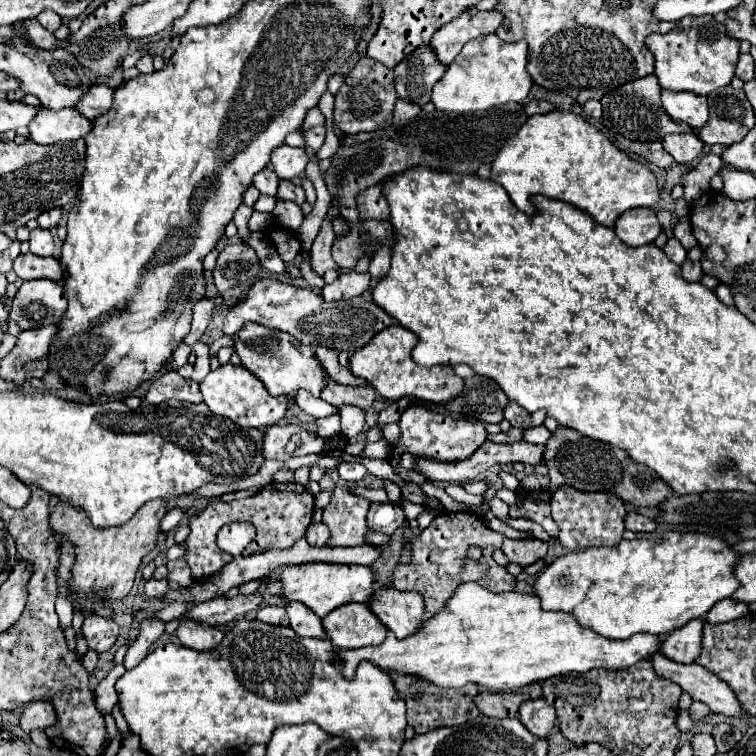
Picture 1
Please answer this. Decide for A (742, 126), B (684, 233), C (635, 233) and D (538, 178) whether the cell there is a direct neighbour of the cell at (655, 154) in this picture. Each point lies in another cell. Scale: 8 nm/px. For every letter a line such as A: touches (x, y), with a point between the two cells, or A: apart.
A: apart
B: apart
C: apart
D: touches (632, 155)

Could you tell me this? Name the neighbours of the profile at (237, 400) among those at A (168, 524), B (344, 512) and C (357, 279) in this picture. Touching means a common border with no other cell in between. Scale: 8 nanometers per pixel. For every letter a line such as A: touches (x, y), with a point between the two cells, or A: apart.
A: apart
B: apart
C: apart

